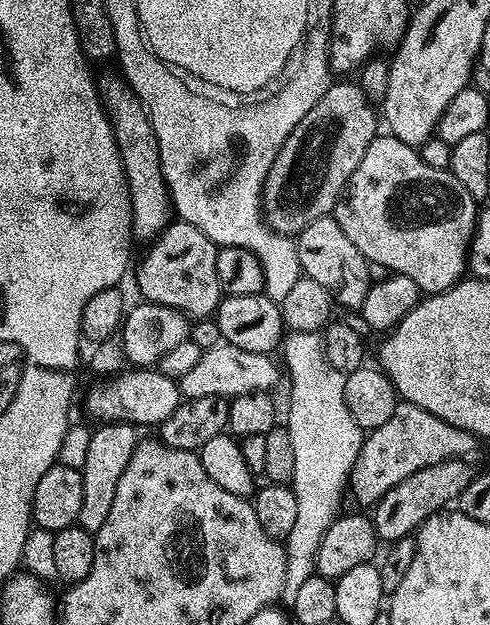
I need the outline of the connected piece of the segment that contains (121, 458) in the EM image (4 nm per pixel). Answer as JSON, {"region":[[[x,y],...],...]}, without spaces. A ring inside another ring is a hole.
{"region":[[[105,422],[96,425],[91,431],[89,449],[83,465],[83,483],[81,484],[81,512],[78,525],[82,530],[92,532],[105,524],[113,505],[113,495],[117,492],[117,480],[125,472],[125,466],[141,441],[140,431],[130,422]]]}

